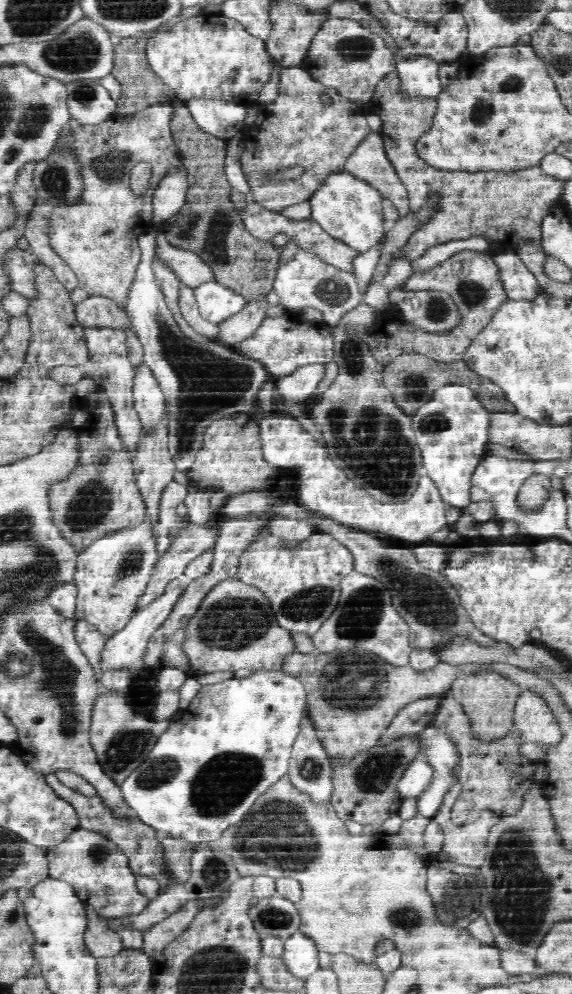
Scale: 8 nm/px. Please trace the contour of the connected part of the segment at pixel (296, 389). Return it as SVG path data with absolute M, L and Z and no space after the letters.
M310 362L298 366L298 368L294 368L290 374L286 374L286 376L277 379L276 388L288 404L300 404L300 402L304 402L304 400L308 400L308 398L314 400L317 397L316 389L318 388L318 384L320 384L320 381L326 374L326 367L326 362Z

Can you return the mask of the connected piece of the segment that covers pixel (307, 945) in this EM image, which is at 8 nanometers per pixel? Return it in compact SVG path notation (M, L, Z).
M301 930L285 940L285 950L281 958L285 959L288 968L296 975L307 978L319 968L318 955L320 948L316 941Z

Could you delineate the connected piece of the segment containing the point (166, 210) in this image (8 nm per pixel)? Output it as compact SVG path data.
M182 169L179 172L168 173L155 188L153 200L155 226L170 220L186 204L189 190L187 180L187 171Z

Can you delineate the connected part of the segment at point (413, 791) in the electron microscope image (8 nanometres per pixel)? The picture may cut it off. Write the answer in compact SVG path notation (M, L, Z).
M420 755L404 772L399 782L399 793L403 798L419 797L432 784L434 775L433 764L424 755Z

